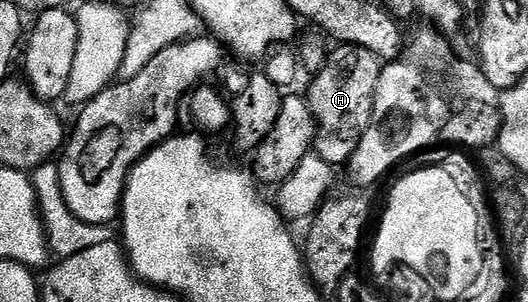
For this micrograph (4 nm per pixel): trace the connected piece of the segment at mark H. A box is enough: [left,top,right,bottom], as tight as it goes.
[306,44,382,168]

